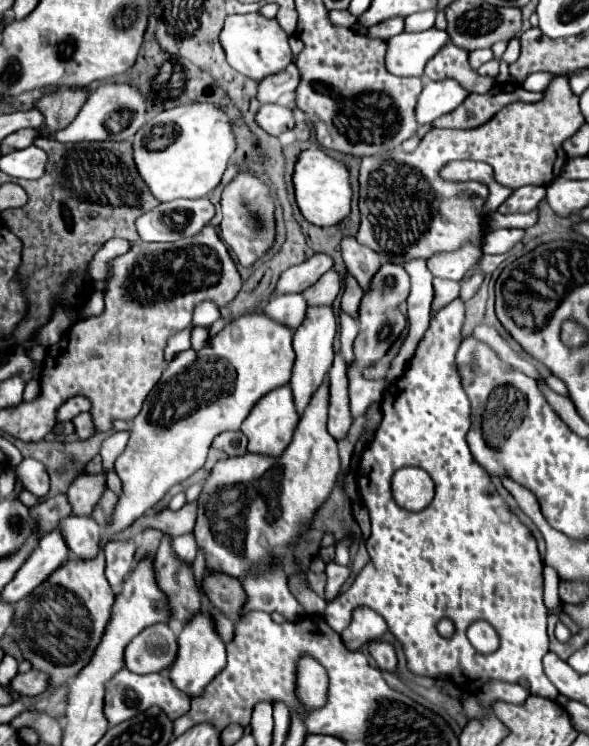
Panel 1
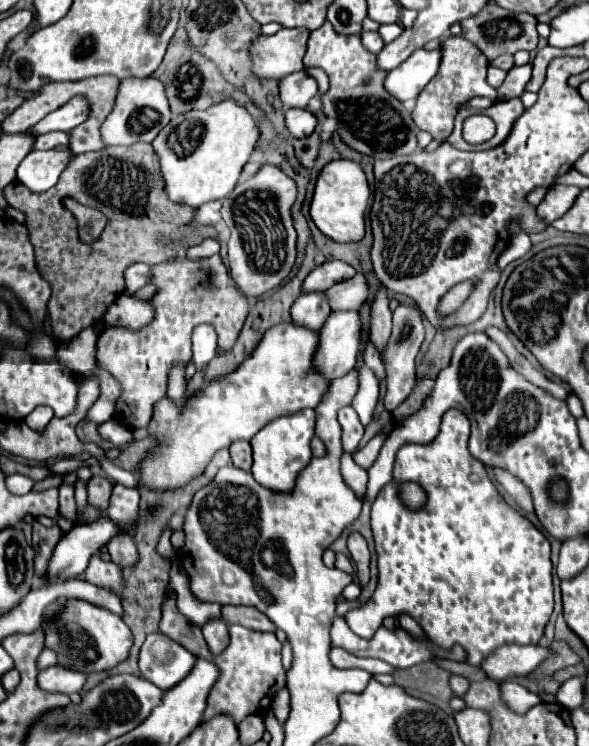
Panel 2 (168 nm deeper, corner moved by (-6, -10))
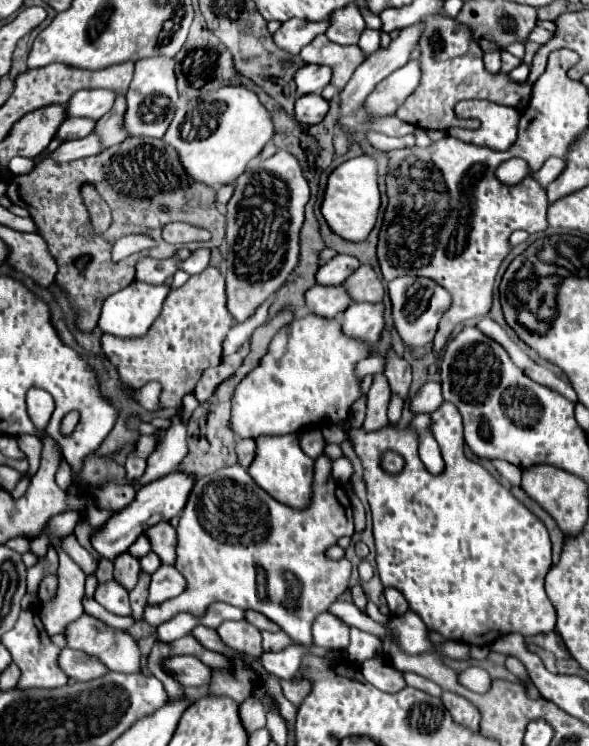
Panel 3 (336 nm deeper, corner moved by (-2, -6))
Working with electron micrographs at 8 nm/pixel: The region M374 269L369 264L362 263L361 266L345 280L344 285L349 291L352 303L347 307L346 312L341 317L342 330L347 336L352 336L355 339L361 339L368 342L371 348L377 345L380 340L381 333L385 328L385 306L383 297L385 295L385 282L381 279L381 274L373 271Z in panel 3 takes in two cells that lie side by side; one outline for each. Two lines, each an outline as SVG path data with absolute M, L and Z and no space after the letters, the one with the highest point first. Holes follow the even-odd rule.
M362 263L361 266L345 280L344 285L349 291L352 302L378 303L383 301L385 295L385 282L381 274L373 271L369 264Z
M352 302L341 317L342 330L347 336L368 342L371 348L377 345L385 328L385 306L378 303Z

